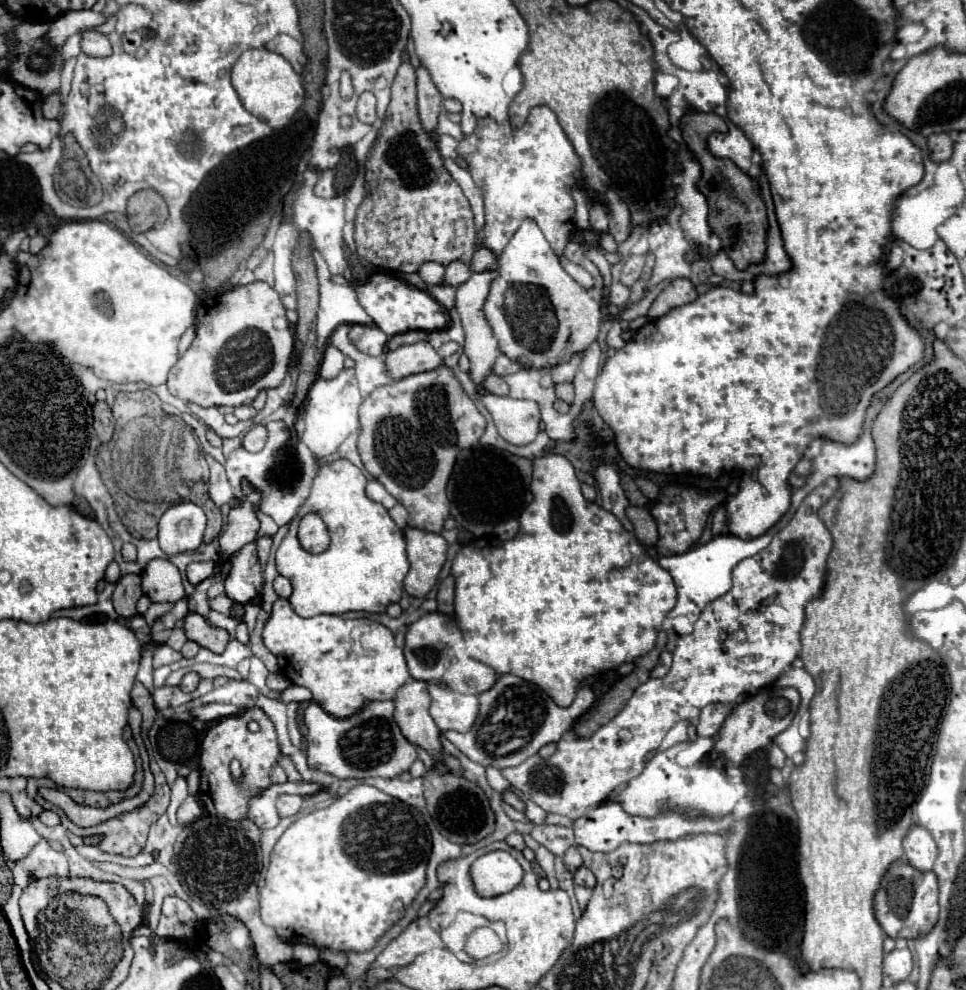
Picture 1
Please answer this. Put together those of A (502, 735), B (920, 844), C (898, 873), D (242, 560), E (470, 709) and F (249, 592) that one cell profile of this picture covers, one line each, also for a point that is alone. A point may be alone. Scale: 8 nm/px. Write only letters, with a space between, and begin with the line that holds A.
A
B
C
D F
E

